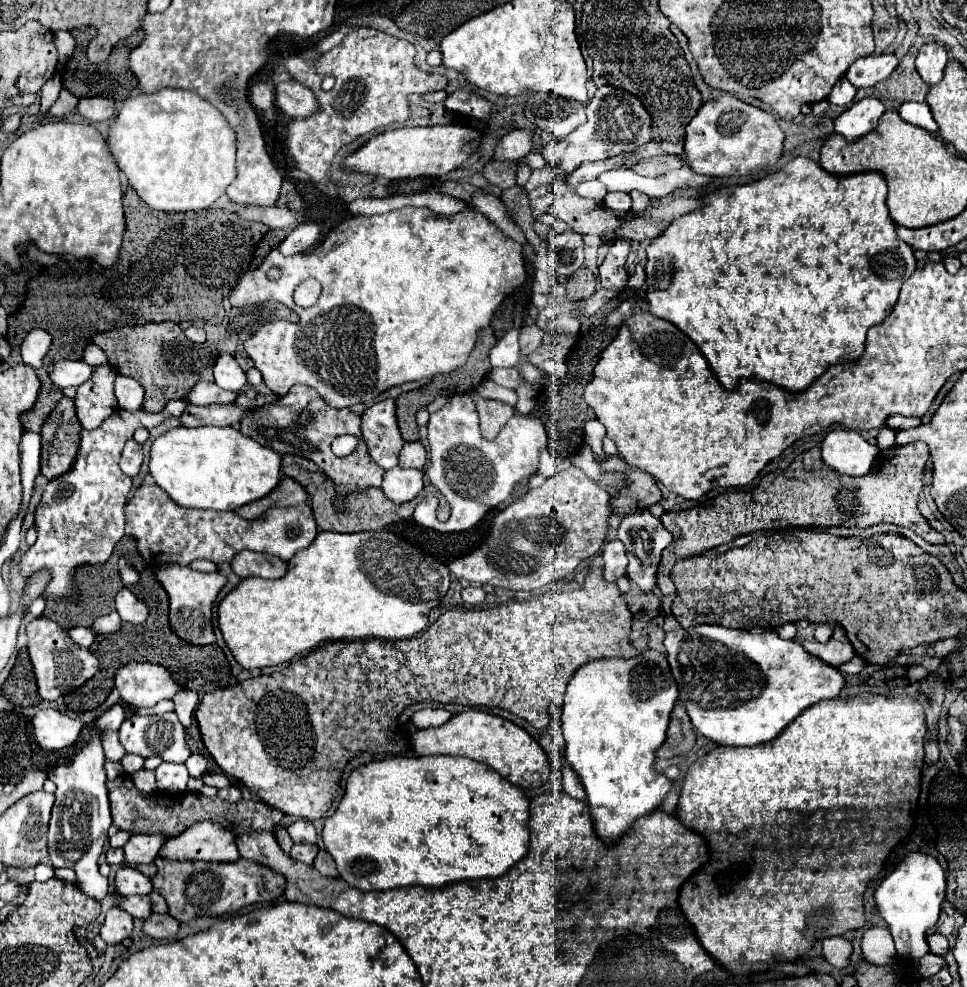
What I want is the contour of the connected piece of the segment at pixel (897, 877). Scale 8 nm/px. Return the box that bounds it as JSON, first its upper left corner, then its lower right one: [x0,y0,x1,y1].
[875,852,945,960]

